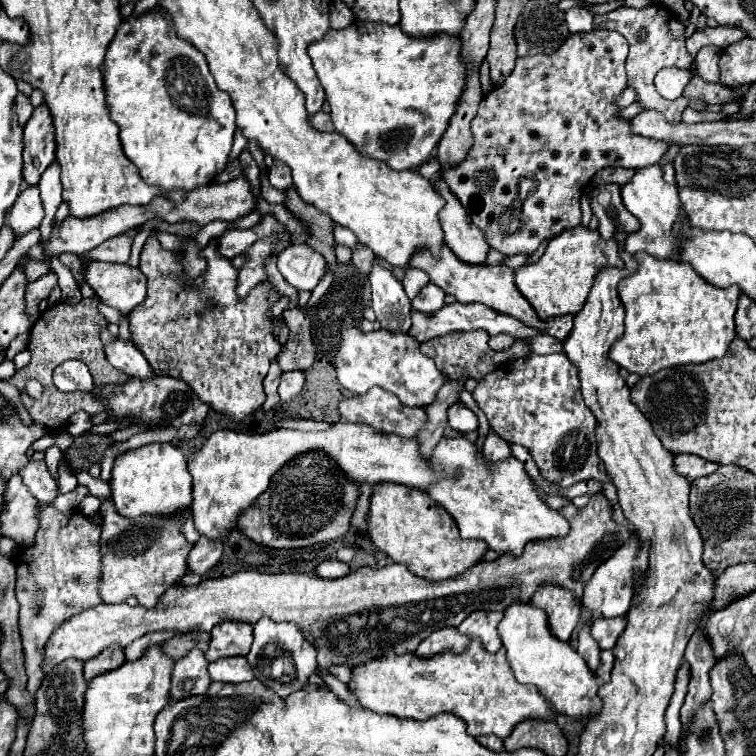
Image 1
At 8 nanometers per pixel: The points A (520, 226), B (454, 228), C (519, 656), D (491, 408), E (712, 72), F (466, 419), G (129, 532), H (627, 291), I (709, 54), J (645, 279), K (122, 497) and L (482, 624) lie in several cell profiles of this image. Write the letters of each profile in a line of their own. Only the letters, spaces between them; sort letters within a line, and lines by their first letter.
A
B
C
D
E I
F
G
H J
K
L

